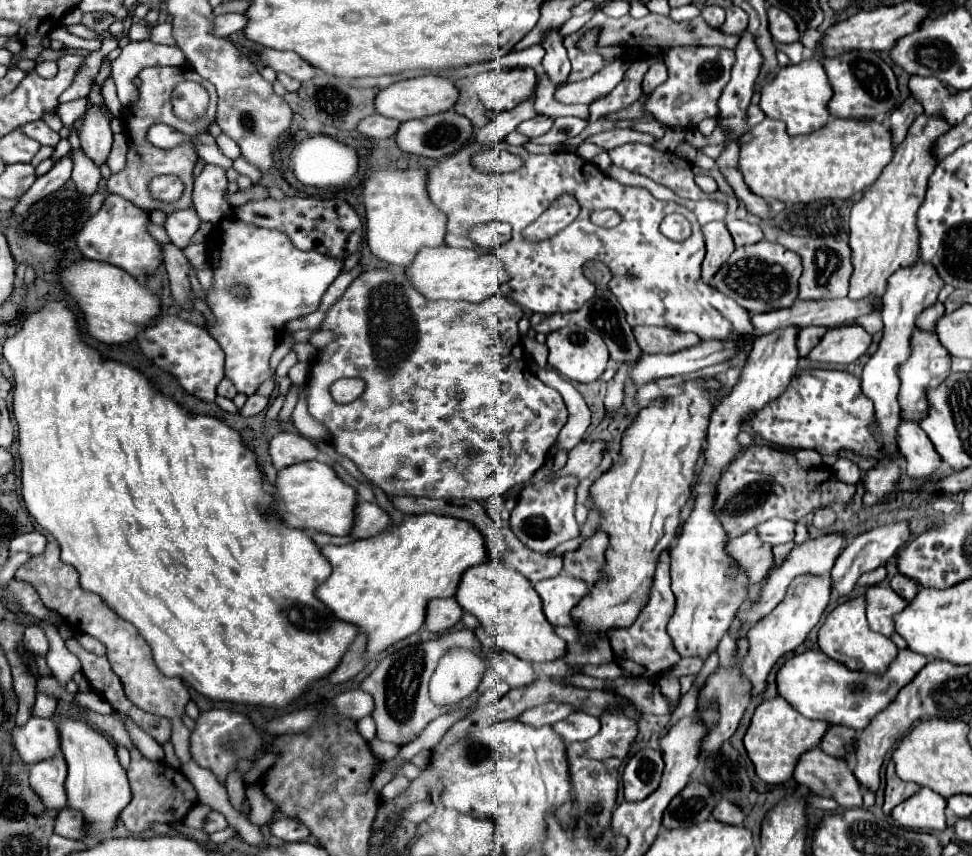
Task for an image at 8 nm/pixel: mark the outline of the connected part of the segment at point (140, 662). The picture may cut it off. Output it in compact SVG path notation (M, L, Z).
M47 543L45 553L41 553L39 557L31 557L27 563L23 563L17 571L15 577L17 581L25 581L29 585L33 585L39 593L39 597L43 599L45 607L49 607L51 611L57 611L61 617L67 619L67 623L79 631L79 633L87 633L95 639L99 639L105 647L107 647L107 659L111 663L111 669L117 673L117 677L121 679L123 687L125 687L125 695L143 711L165 717L171 721L173 733L171 733L171 741L175 747L175 755L179 757L179 761L189 761L189 729L183 725L183 713L185 713L185 705L189 701L189 691L183 685L183 681L179 677L165 677L151 655L149 645L145 643L145 639L139 635L139 631L127 623L125 619L121 619L113 609L109 609L109 605L95 593L85 591L79 585L79 573L75 567L63 563L59 559L59 545L57 543Z

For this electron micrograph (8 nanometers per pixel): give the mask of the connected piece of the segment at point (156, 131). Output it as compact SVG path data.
M153 125L151 133L147 133L147 141L159 149L173 149L175 145L183 145L187 137L169 125Z

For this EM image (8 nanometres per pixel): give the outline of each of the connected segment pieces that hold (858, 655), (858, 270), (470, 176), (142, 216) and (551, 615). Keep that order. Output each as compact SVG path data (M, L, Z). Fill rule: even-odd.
M855 597L837 605L819 629L819 647L825 655L847 665L849 669L883 673L887 665L897 657L897 645L889 637L871 631L865 617L865 607L865 597Z
M917 117L911 125L907 139L895 155L891 163L883 169L879 179L867 189L861 201L853 205L851 211L851 265L853 273L849 279L849 299L861 301L873 297L881 301L887 289L887 279L903 267L909 267L919 257L919 233L915 233L917 209L923 203L929 175L933 173L937 159L931 155L931 147L939 135L943 135L951 125L947 125L939 117Z
M469 143L459 153L451 155L451 157L443 159L439 165L435 165L429 173L429 185L427 185L429 199L449 219L445 243L451 247L465 247L465 249L475 249L481 253L493 253L493 249L477 247L467 237L467 231L473 225L495 221L495 219L511 223L511 227L513 227L511 241L495 247L493 255L497 255L501 259L503 267L509 273L509 281L501 285L501 293L507 299L511 299L513 303L529 309L531 313L547 313L547 315L549 313L569 313L569 311L581 309L597 291L595 285L583 275L583 263L587 259L599 259L613 273L613 277L609 281L609 291L617 297L617 301L625 309L627 323L631 327L635 327L635 325L665 327L667 325L667 327L679 329L679 331L693 331L703 341L715 339L715 337L735 337L735 333L747 333L747 329L751 329L749 313L741 305L737 305L733 299L725 297L723 293L711 289L711 285L703 283L701 261L705 257L705 239L703 239L703 233L701 233L701 227L699 227L695 215L687 207L675 203L675 201L659 201L645 187L621 185L619 181L605 177L605 173L595 163L585 161L575 153L559 151L559 153L549 153L549 155L533 155L533 153L527 153L523 147L511 147L511 153L515 153L517 157L523 159L523 165L519 169L507 171L507 173L481 173L471 165L471 157L477 151L479 151L479 145ZM565 193L569 193L577 199L577 203L581 207L579 217L549 239L527 241L523 237L523 229L527 225L531 225L533 221L537 221L537 217L543 211L547 211L557 197L561 197ZM589 209L593 209L593 211L595 209L615 209L621 213L623 221L615 229L601 229L589 221ZM669 213L681 213L683 217L689 219L691 237L677 243L677 241L667 239L659 231L659 223Z
M107 195L103 207L87 221L87 225L77 235L77 247L85 259L111 263L119 269L125 269L139 281L145 281L159 265L163 253L159 253L159 243L147 231L149 213L135 207L131 201L119 195Z
M557 575L553 579L543 579L535 583L535 591L543 601L543 613L551 625L571 625L571 609L583 599L589 587L567 575Z

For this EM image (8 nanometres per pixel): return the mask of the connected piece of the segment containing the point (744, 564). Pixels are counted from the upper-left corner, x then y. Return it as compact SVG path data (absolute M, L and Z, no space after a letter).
M749 529L741 537L731 539L727 549L731 557L739 563L739 567L747 573L747 577L751 579L751 585L761 581L773 565L773 551L771 551L773 547L765 545L759 539L757 529Z

